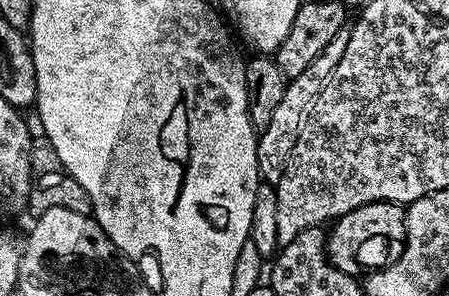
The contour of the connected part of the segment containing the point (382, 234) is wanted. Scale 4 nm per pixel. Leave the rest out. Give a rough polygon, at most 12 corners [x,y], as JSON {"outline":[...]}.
{"outline":[[398,202],[335,219],[327,260],[352,276],[393,265],[406,241]]}

